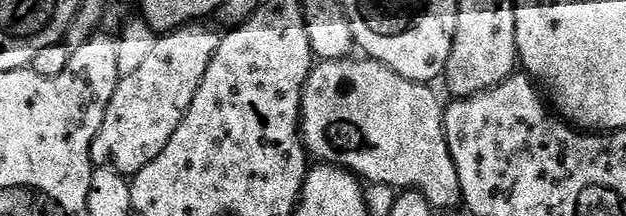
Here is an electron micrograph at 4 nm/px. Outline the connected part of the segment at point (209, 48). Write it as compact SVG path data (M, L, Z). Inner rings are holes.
M192 22L162 33L144 64L120 79L113 98L109 98L101 130L93 138L91 162L95 168L112 168L131 178L169 146L169 138L177 134L177 126L181 126L189 106L193 106L201 78L205 78L205 70L209 70L209 62L217 54L220 33L205 25Z

